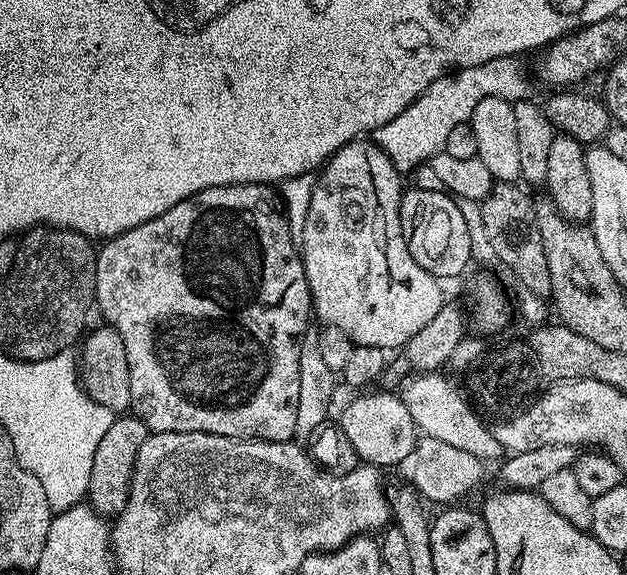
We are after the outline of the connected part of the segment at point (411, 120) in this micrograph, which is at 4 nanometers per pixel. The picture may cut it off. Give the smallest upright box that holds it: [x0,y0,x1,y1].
[372,57,531,192]

